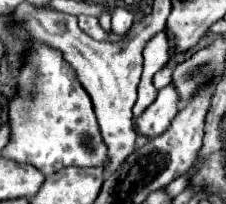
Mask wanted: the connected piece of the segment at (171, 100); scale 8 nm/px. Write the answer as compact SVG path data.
M172 84L158 92L158 98L136 118L136 132L148 140L160 136L178 114L178 94Z

